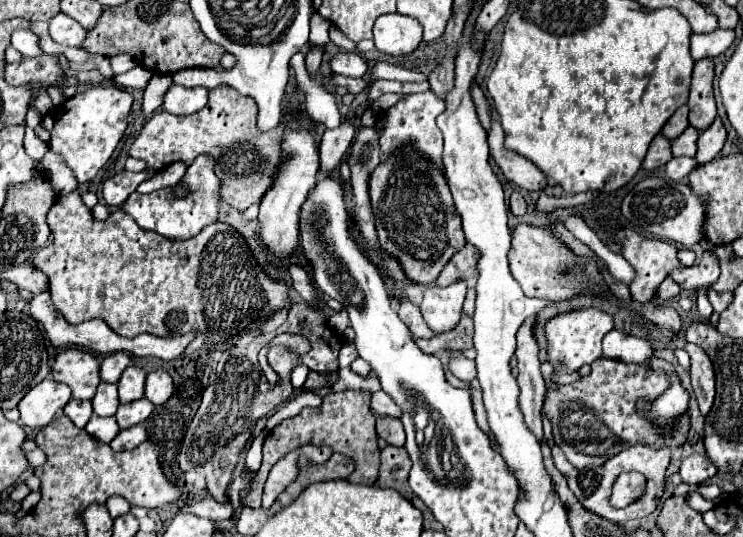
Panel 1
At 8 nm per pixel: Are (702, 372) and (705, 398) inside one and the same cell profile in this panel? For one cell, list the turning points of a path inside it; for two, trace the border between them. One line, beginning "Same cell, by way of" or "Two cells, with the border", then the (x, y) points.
Same cell, by way of (706, 386)

